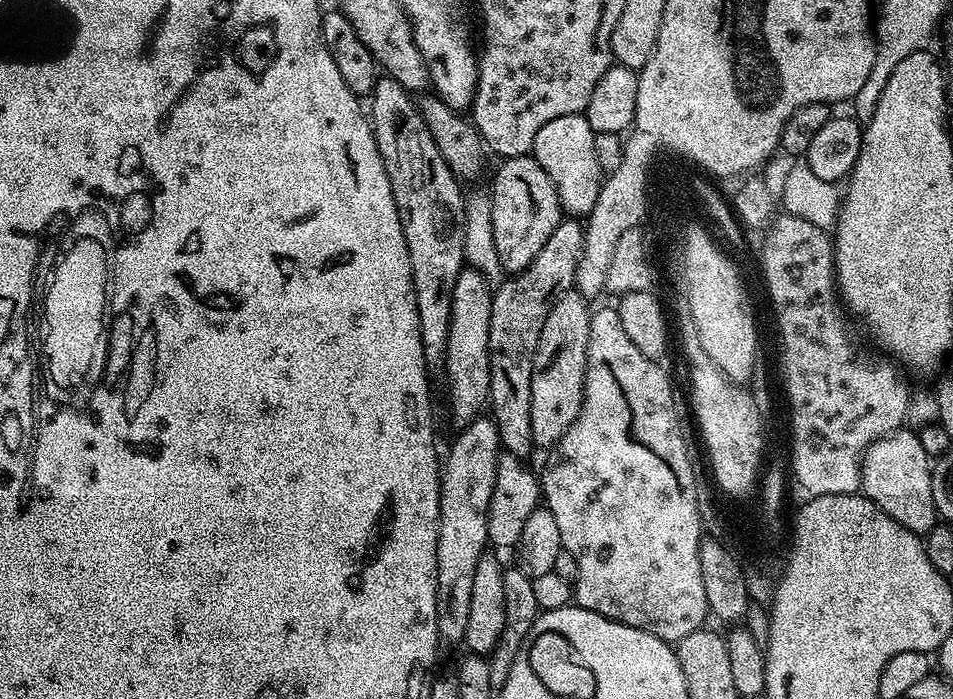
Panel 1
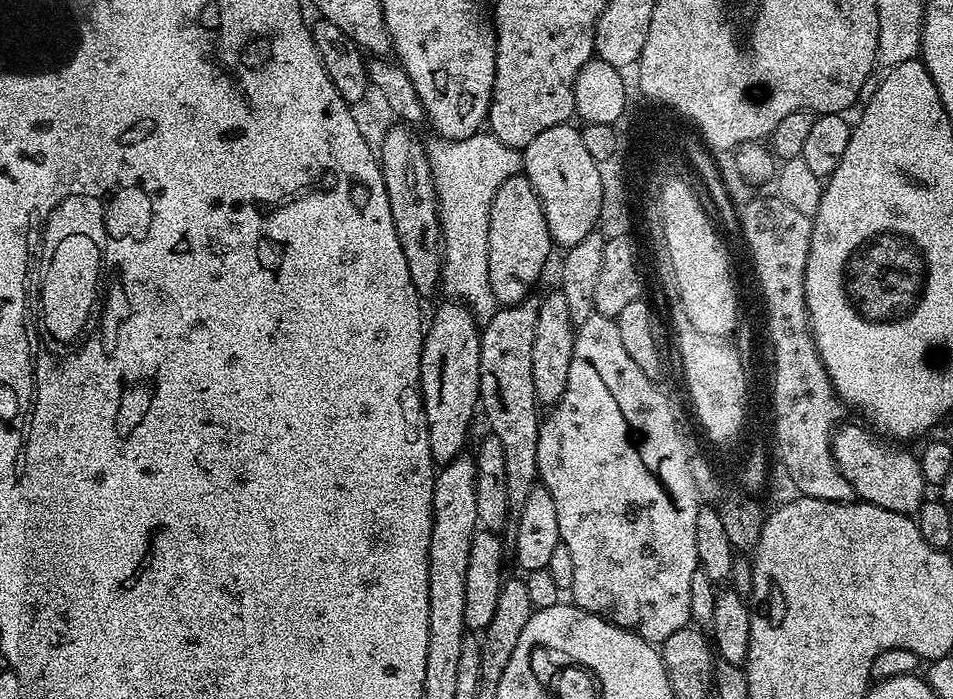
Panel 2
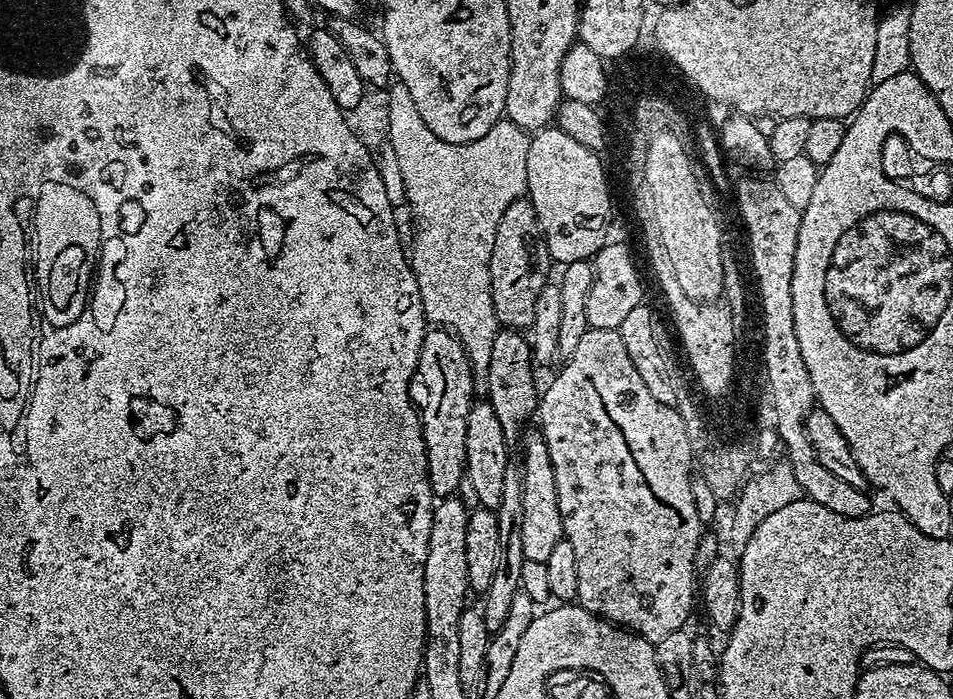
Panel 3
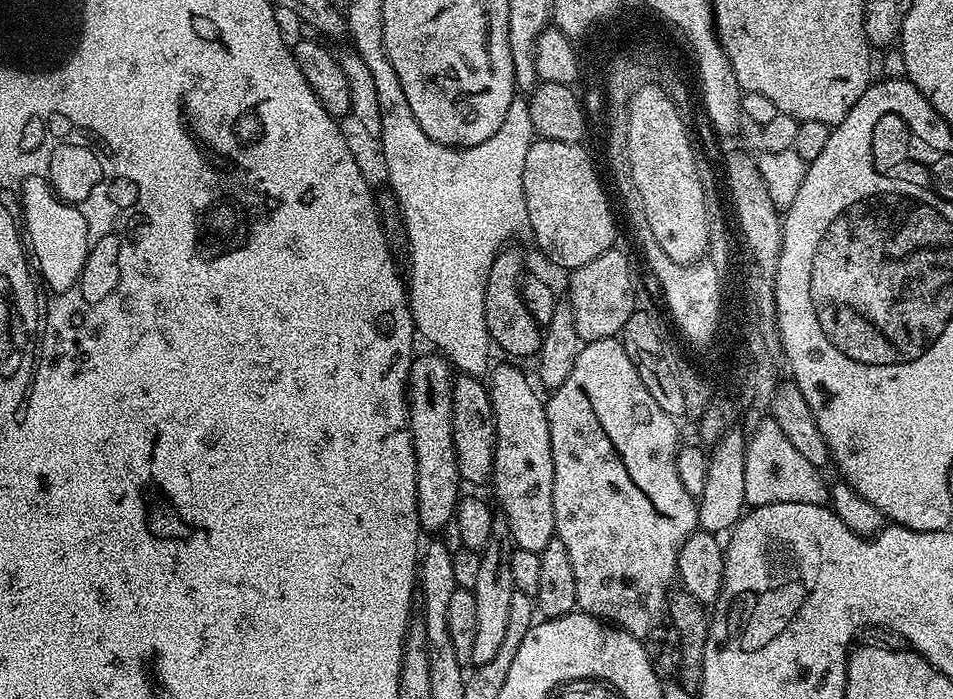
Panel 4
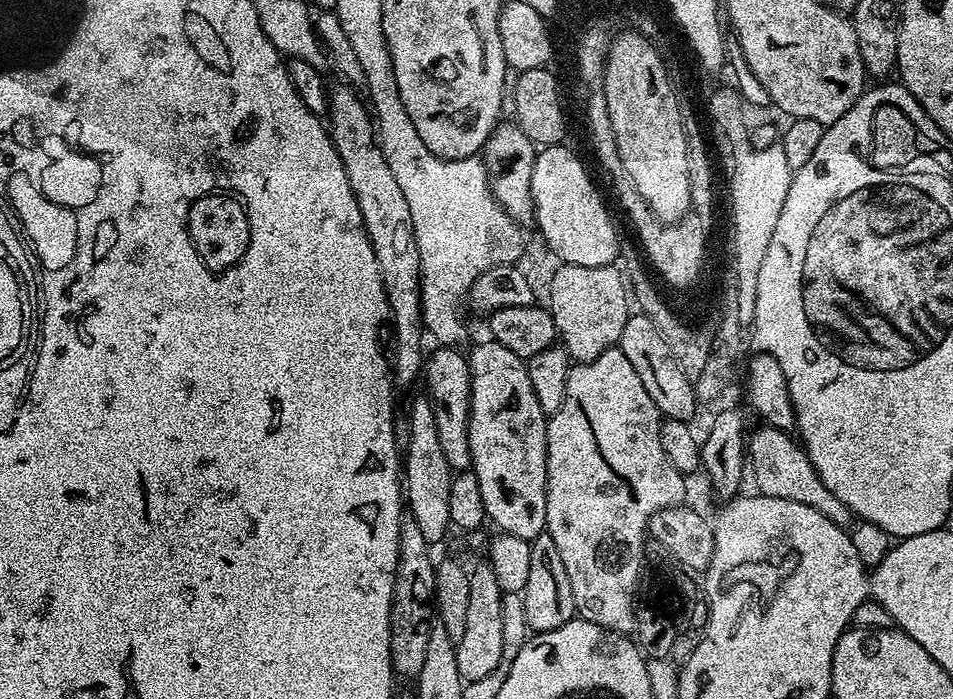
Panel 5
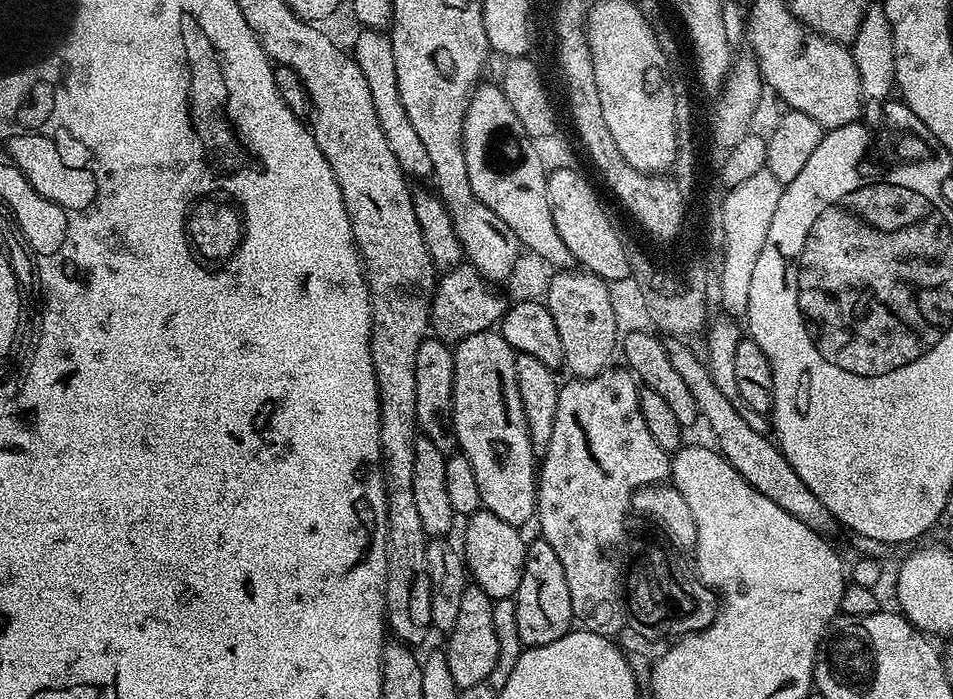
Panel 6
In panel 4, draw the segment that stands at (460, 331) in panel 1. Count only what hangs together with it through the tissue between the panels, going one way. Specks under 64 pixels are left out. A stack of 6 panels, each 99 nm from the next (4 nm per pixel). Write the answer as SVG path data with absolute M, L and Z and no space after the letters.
M417 355L408 372L406 399L408 428L412 431L416 459L416 497L418 518L425 533L436 534L439 528L453 523L456 505L462 499L462 481L452 437L452 382L454 369L443 355Z

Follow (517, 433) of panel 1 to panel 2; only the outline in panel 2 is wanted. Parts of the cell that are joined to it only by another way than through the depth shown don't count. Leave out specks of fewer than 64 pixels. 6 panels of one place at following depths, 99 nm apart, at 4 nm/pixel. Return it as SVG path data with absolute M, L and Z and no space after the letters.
M535 299L521 304L497 307L496 312L483 325L480 334L480 402L482 416L492 427L491 435L502 442L502 454L506 458L506 492L508 494L509 521L519 521L526 506L526 498L538 487L538 434L542 412L534 394L534 330L538 330L539 303Z

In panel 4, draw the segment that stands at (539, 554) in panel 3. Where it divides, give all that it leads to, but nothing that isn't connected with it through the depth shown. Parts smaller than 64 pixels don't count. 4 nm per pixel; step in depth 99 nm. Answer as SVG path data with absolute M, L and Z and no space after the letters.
M500 364L491 369L487 381L496 424L496 449L492 457L491 487L496 487L499 511L510 526L510 540L516 548L538 552L554 539L554 458L550 446L550 426L545 401L532 389L520 368Z

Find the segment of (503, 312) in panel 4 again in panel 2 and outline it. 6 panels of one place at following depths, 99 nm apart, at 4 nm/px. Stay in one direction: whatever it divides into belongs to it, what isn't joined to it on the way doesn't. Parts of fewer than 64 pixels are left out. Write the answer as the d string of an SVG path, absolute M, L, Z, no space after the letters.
M523 174L506 178L506 182L498 186L498 194L494 194L488 231L490 286L494 290L497 305L521 304L523 300L529 299L531 292L528 291L539 282L552 251L552 235L534 186Z

